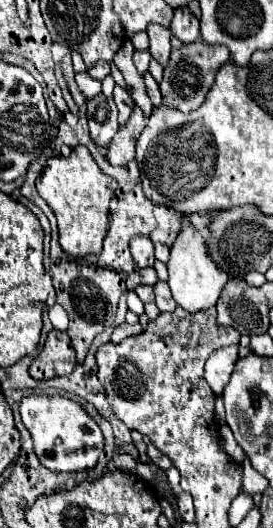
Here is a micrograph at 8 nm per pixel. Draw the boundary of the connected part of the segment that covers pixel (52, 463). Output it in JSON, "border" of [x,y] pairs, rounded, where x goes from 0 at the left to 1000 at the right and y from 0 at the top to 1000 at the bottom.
{"border":[[[106,748],[77,756],[77,794],[106,813],[143,873],[187,892],[304,892],[355,877],[377,854],[377,824],[304,771],[231,748]]]}

